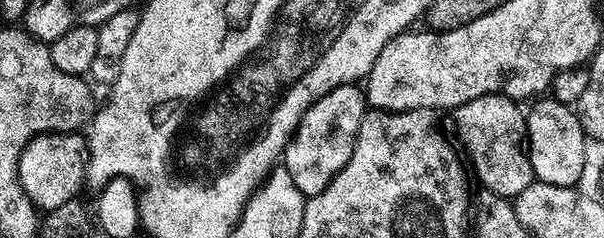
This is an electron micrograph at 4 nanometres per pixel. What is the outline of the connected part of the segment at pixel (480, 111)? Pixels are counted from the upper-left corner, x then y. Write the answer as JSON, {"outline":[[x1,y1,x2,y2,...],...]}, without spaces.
{"outline":[[502,94,479,96,478,99,470,100,451,111,450,118,453,128,456,129,455,141,471,173,472,170,476,173,483,189,515,200,522,192,526,192,526,188,530,188,534,175,526,149,528,123,519,101]]}

